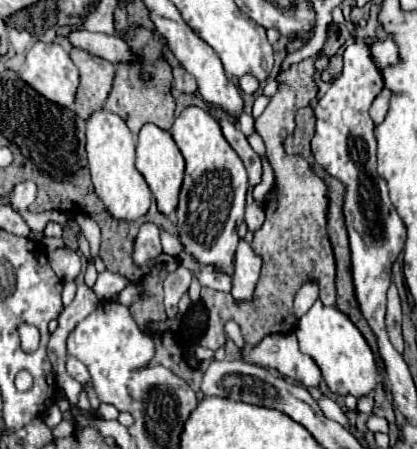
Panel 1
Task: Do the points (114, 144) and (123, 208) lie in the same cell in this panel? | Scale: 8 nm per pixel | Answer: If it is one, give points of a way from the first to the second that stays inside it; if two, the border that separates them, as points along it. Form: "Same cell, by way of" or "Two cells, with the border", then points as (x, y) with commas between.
Same cell, by way of (117, 194)

